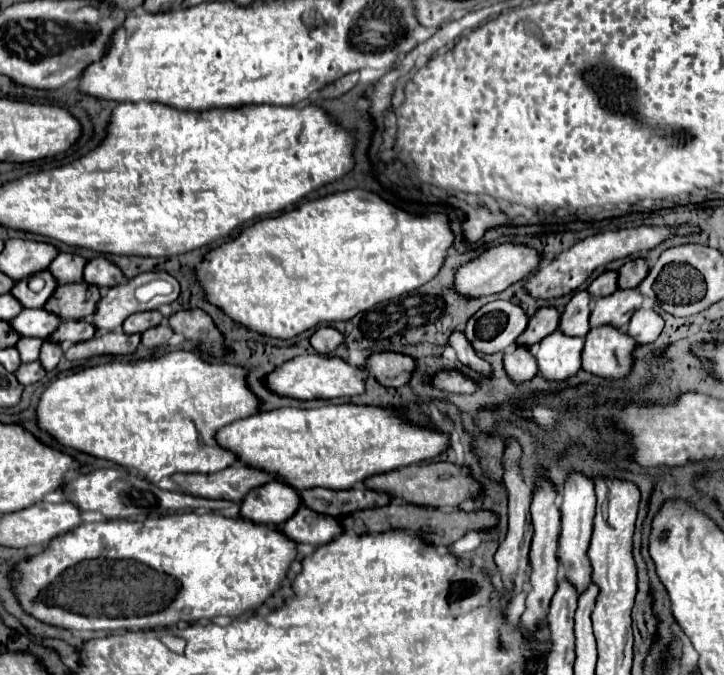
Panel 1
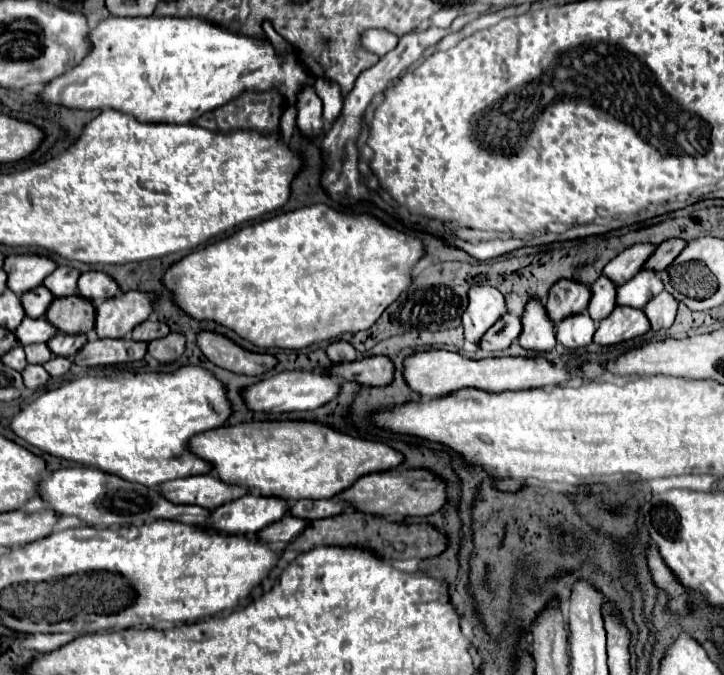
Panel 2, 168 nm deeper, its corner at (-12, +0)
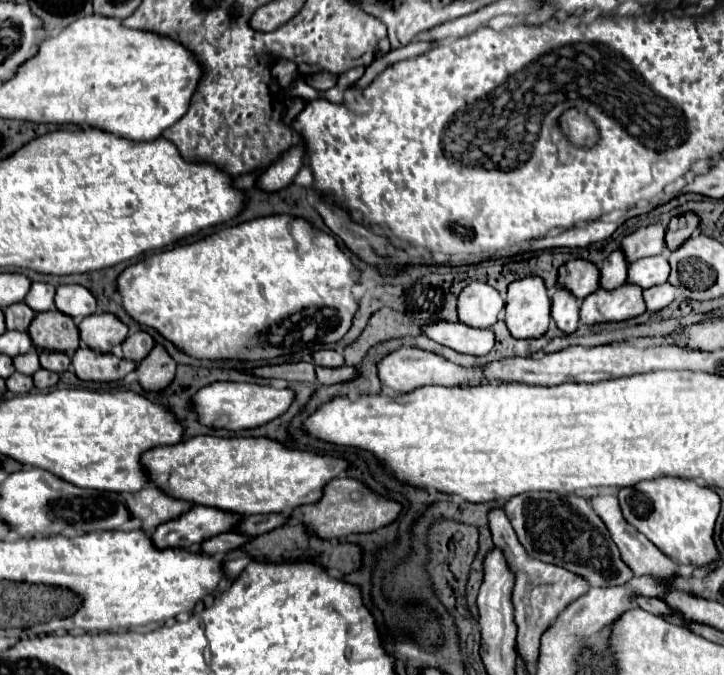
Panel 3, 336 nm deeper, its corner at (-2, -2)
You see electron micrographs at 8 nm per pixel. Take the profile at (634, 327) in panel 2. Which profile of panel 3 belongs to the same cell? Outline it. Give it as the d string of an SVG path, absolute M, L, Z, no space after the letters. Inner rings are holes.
M624 283L614 291L604 291L604 287L590 293L580 307L580 319L588 325L602 321L622 321L636 317L646 311L642 299L642 287L636 283Z

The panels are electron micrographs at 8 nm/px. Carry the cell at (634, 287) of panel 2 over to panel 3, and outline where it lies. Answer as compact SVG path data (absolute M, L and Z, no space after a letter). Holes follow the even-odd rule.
M666 255L638 259L630 263L630 269L628 269L628 281L638 283L642 289L666 283L668 275L670 275L670 263Z

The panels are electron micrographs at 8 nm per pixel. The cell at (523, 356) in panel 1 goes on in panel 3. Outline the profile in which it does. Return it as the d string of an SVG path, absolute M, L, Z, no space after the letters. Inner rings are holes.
M524 277L510 283L506 297L506 325L516 339L540 337L550 325L550 299L544 279Z

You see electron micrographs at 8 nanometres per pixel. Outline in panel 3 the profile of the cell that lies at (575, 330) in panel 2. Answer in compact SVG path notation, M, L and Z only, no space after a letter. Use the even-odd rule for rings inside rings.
M558 287L556 293L552 295L552 319L554 319L554 323L562 331L572 333L572 331L576 331L578 321L580 321L578 311L580 311L580 301L570 291L566 291L566 287Z

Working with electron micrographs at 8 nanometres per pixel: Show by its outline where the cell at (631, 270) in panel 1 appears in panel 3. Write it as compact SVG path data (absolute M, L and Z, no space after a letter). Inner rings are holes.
M684 213L684 215L672 217L670 225L666 229L666 245L668 245L668 249L678 249L678 245L682 245L688 237L692 237L698 223L700 223L700 219L698 219L696 213Z

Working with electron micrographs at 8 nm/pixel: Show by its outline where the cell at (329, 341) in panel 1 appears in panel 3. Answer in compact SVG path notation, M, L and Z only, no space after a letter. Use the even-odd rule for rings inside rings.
M322 349L322 351L316 351L312 355L314 363L320 365L320 367L342 367L344 365L344 357L338 353L338 351L332 351L332 349Z

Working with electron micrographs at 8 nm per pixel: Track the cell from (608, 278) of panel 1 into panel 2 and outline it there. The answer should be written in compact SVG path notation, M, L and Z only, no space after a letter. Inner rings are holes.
M638 243L626 251L622 251L618 257L614 257L606 267L604 267L604 275L610 277L610 281L614 281L616 287L624 285L624 281L630 281L644 265L644 261L652 255L656 247L648 245L648 243Z

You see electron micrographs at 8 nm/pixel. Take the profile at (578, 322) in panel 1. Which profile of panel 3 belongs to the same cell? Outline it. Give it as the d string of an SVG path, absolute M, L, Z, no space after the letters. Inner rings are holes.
M618 247L600 265L600 285L604 285L606 289L620 287L626 281L626 271L628 271L628 261L624 251Z

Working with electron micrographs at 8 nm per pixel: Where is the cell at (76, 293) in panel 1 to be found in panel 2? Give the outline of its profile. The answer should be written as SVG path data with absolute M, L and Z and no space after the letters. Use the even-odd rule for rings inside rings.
M72 295L72 297L58 297L52 301L46 319L66 331L66 333L88 333L94 327L96 307L92 301Z

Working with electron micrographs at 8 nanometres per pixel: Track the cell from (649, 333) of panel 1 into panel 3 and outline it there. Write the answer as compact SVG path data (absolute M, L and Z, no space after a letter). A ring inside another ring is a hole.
M662 283L662 285L654 285L650 289L644 289L644 301L646 301L648 311L658 311L658 309L666 307L668 303L672 303L674 291L676 291L676 287L670 283Z

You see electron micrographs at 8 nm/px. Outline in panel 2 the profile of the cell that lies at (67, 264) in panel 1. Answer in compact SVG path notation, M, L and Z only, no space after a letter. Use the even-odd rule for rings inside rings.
M58 267L52 275L48 275L48 279L44 281L44 285L52 291L54 297L68 297L68 295L76 295L78 293L78 279L80 279L80 271L72 269L72 267Z

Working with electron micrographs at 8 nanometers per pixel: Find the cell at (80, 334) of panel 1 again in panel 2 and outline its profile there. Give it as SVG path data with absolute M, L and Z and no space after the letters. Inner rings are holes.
M56 333L50 341L48 347L54 355L62 355L62 357L74 357L76 351L86 345L88 337L86 335L70 335L70 333Z

